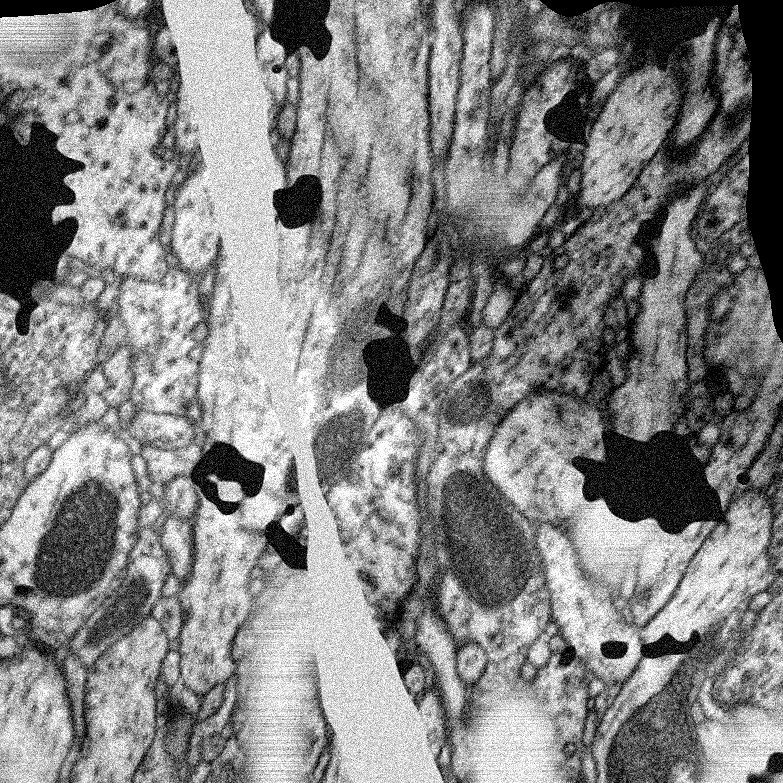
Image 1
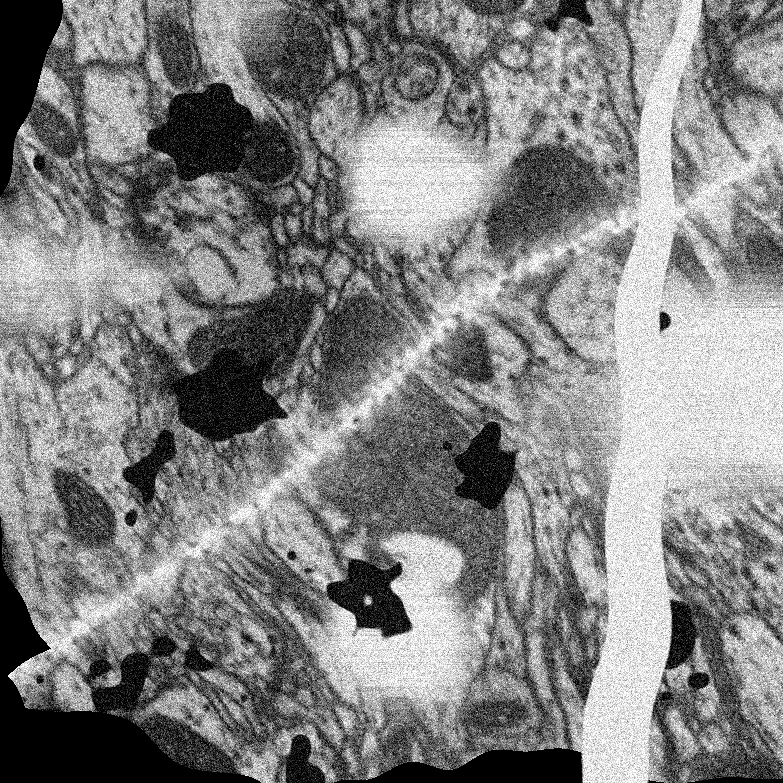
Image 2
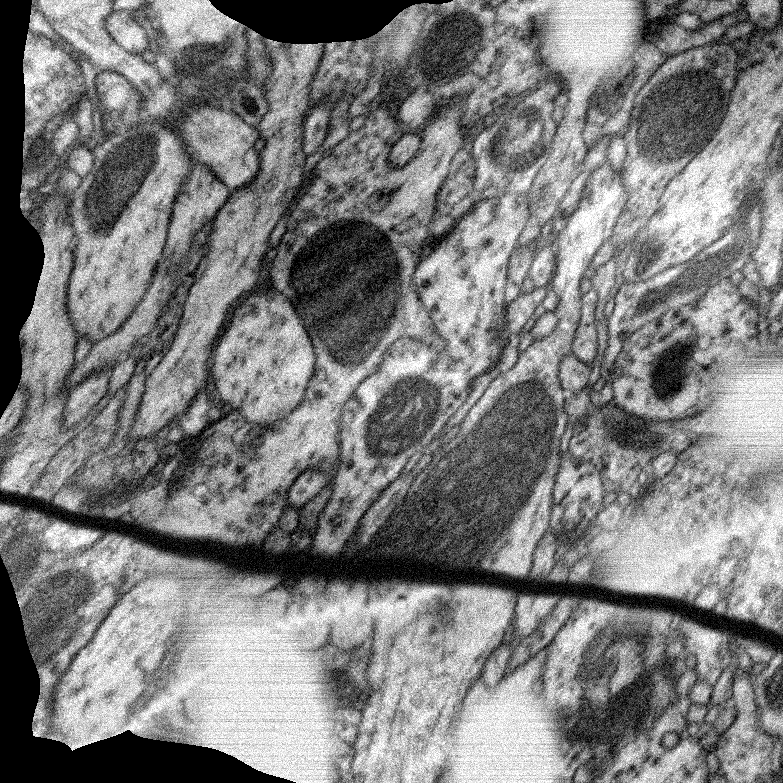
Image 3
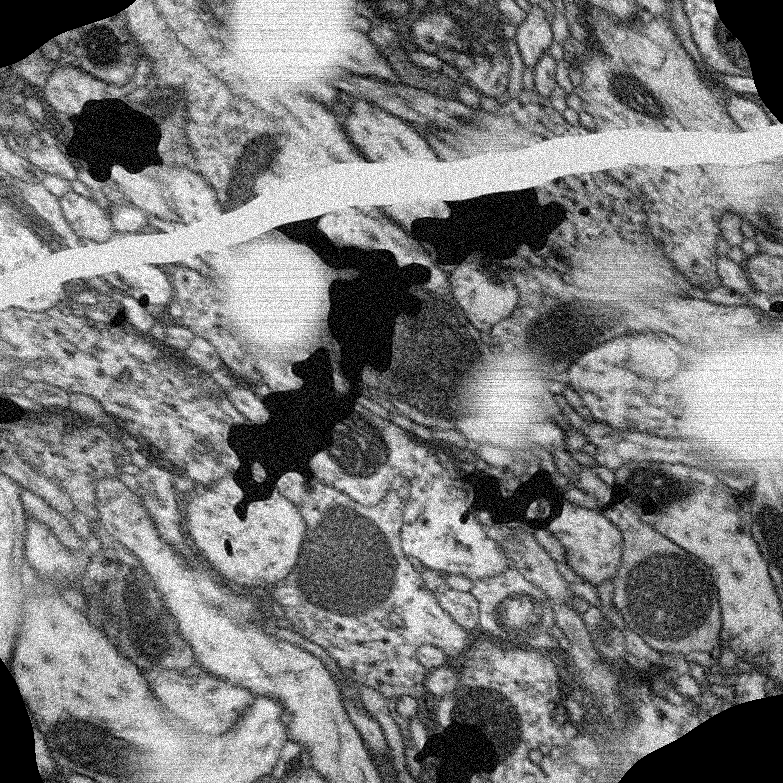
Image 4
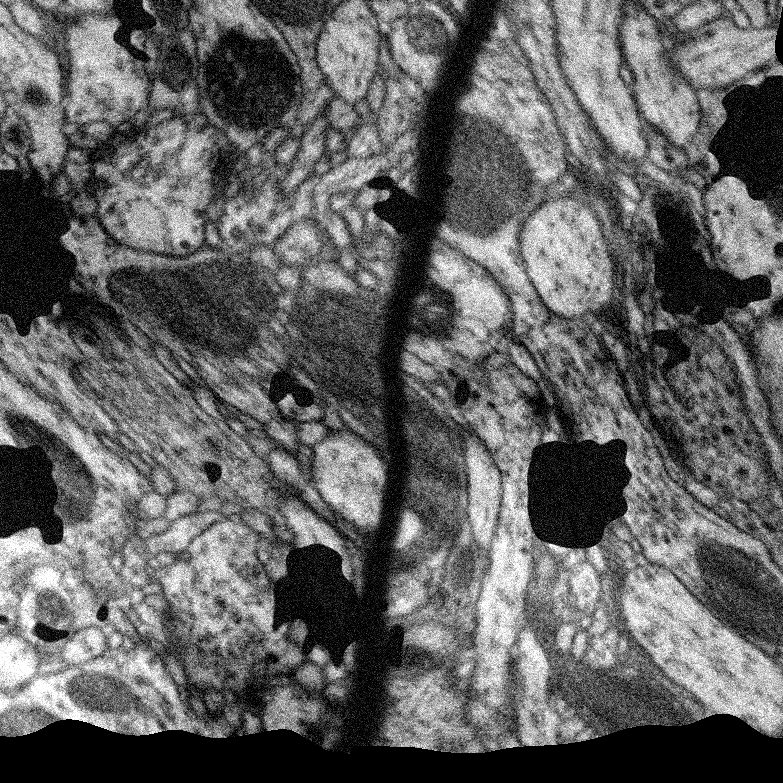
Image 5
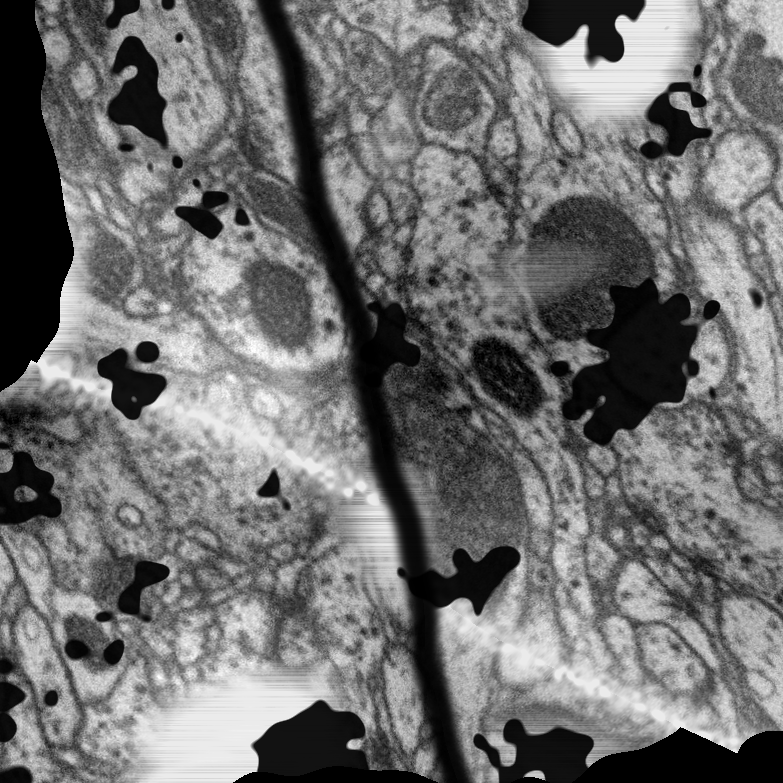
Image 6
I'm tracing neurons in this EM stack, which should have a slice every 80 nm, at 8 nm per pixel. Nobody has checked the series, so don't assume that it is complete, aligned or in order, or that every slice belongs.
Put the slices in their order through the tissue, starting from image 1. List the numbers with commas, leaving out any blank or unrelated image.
1, 6, 3, 4, 2, 5

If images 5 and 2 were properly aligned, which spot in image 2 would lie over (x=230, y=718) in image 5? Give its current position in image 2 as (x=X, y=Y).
(x=278, y=761)

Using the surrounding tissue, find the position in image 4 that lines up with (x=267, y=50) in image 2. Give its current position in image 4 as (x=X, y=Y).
(x=684, y=592)

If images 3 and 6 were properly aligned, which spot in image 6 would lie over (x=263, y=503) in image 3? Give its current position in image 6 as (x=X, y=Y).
(x=643, y=470)

